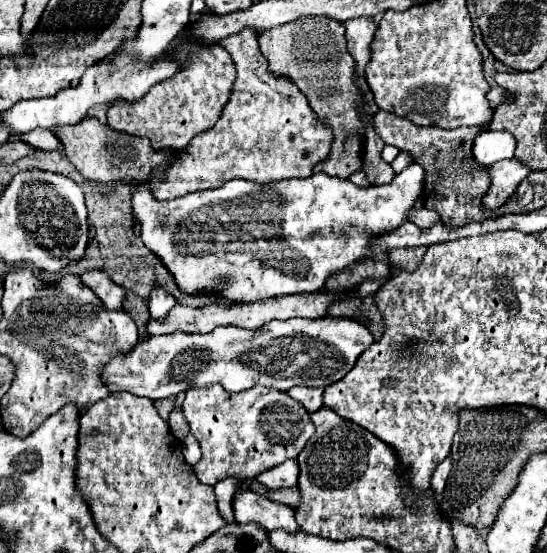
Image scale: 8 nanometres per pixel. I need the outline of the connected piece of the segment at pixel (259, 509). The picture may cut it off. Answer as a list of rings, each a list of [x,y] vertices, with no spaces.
[[[240,490],[234,498],[234,516],[238,524],[260,524],[266,530],[284,528],[288,532],[296,532],[296,520],[294,520],[294,508],[286,504],[272,502],[260,494],[254,494],[252,490]]]

